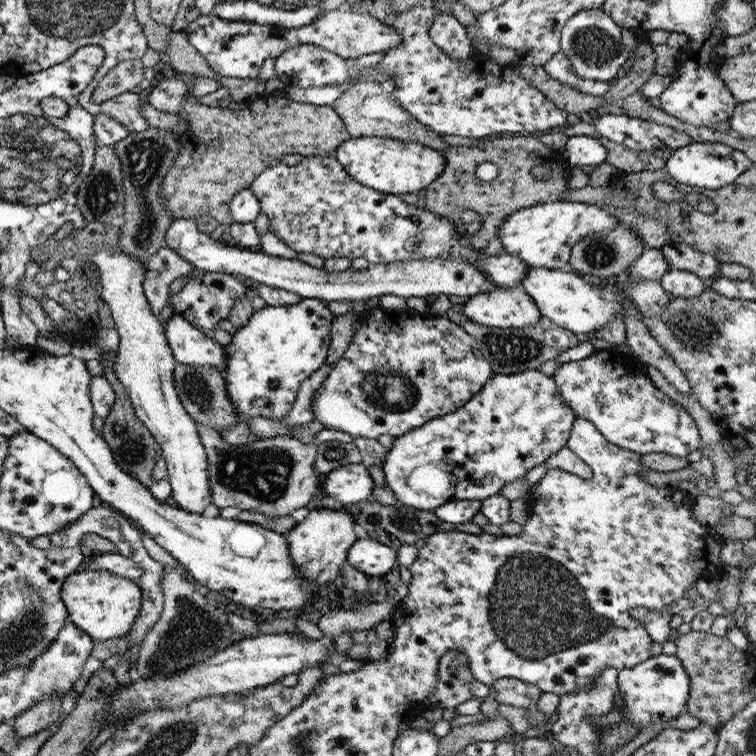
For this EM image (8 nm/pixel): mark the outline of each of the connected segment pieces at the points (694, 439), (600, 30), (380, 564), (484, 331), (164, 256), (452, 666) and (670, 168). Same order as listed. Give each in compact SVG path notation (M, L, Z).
M596 350L588 358L562 363L552 374L560 394L568 401L569 407L576 418L584 417L602 433L608 442L618 448L648 455L652 453L670 454L674 458L687 460L688 454L696 451L701 446L698 427L692 416L677 401L671 400L662 393L650 376L647 365L640 359L624 354L618 350Z
M600 8L582 10L571 16L561 33L561 50L583 79L613 82L623 73L622 65L632 56L621 40L621 27Z
M357 539L349 548L346 560L366 576L381 577L390 571L397 559L397 551L390 545L372 539Z
M430 304L427 308L433 315L440 315L458 323L470 336L473 336L481 354L490 363L494 374L516 374L525 370L539 370L541 364L554 360L561 352L572 346L577 347L581 342L581 339L574 338L571 330L559 327L545 316L541 316L535 325L526 328L494 328L476 324L453 308L447 309L445 312L438 312Z
M167 245L151 256L145 270L143 289L150 310L156 316L169 300L170 284L176 278L190 274L192 269L193 266L187 260Z
M458 649L446 652L439 660L439 677L432 693L432 707L457 708L468 699L489 696L490 687L472 674L469 658Z
M692 142L688 146L677 148L666 161L664 170L680 184L697 190L718 189L736 182L752 166L752 161L738 149L721 142Z

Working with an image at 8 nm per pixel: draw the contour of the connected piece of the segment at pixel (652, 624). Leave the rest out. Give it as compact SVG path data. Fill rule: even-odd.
M679 598L673 604L665 606L663 610L649 610L649 608L635 608L632 614L644 621L646 630L654 642L663 643L670 639L670 618L674 614L680 614L685 608L693 606L690 598Z

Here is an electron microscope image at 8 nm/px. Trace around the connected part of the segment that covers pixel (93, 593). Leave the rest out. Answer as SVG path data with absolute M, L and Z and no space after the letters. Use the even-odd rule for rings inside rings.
M85 570L64 580L61 599L67 608L68 620L92 639L107 641L129 632L139 615L141 594L138 582L114 575L110 570Z

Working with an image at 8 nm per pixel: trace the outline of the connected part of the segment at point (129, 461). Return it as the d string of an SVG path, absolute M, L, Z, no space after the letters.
M117 350L110 352L102 351L101 356L102 358L100 358L100 361L104 365L103 377L110 382L116 393L116 398L110 412L107 414L107 417L103 419L104 426L100 432L102 439L104 439L106 445L112 449L114 463L116 463L118 467L122 467L124 473L132 475L132 477L138 479L146 489L149 489L154 483L152 472L158 460L157 454L160 447L157 442L154 441L152 433L144 426L144 423L135 413L131 398L129 397L129 392L115 375L113 366L117 359Z

